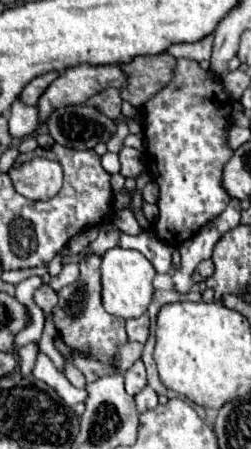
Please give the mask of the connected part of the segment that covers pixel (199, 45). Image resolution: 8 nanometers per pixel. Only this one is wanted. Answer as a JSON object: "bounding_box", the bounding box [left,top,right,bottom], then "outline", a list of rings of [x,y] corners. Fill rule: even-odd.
{"bounding_box":[168,36,214,62],"outline":[[[206,36],[200,42],[194,42],[194,44],[174,44],[174,46],[170,46],[168,54],[176,56],[176,58],[188,58],[188,60],[202,62],[202,60],[210,58],[212,40],[214,40],[214,36]]]}

